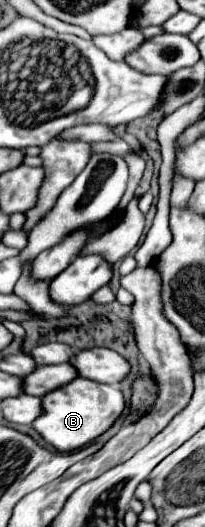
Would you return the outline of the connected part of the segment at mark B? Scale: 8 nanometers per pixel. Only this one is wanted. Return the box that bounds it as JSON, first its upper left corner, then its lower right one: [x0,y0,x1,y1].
[32,377,124,451]

